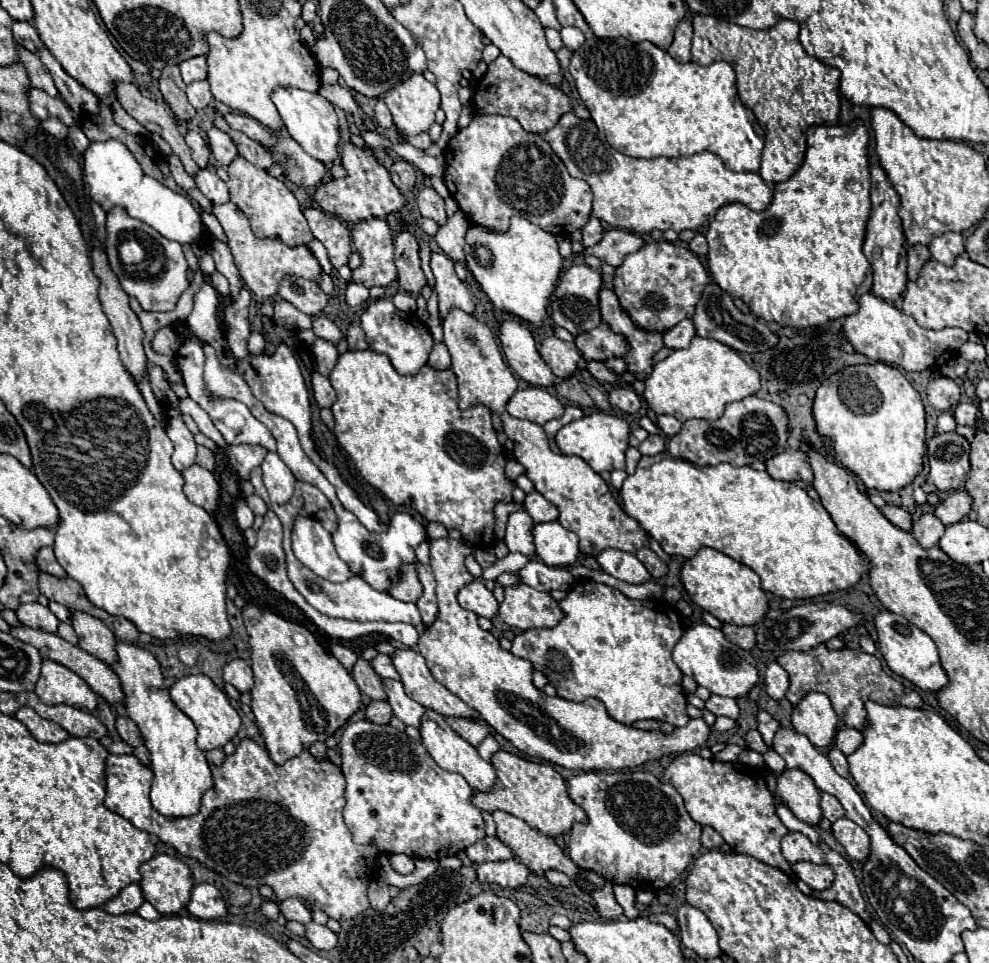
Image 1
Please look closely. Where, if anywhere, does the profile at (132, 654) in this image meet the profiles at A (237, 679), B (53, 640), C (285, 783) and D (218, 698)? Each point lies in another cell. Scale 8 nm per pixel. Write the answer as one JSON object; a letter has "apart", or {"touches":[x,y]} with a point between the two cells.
{"A":"apart","B":{"touches":[120,682]},"C":{"touches":[180,816]},"D":{"touches":[188,717]}}

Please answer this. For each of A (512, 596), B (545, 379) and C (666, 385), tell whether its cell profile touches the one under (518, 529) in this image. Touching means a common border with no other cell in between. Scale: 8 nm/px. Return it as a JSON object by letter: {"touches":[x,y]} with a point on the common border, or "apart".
{"A":"apart","B":"apart","C":"apart"}

